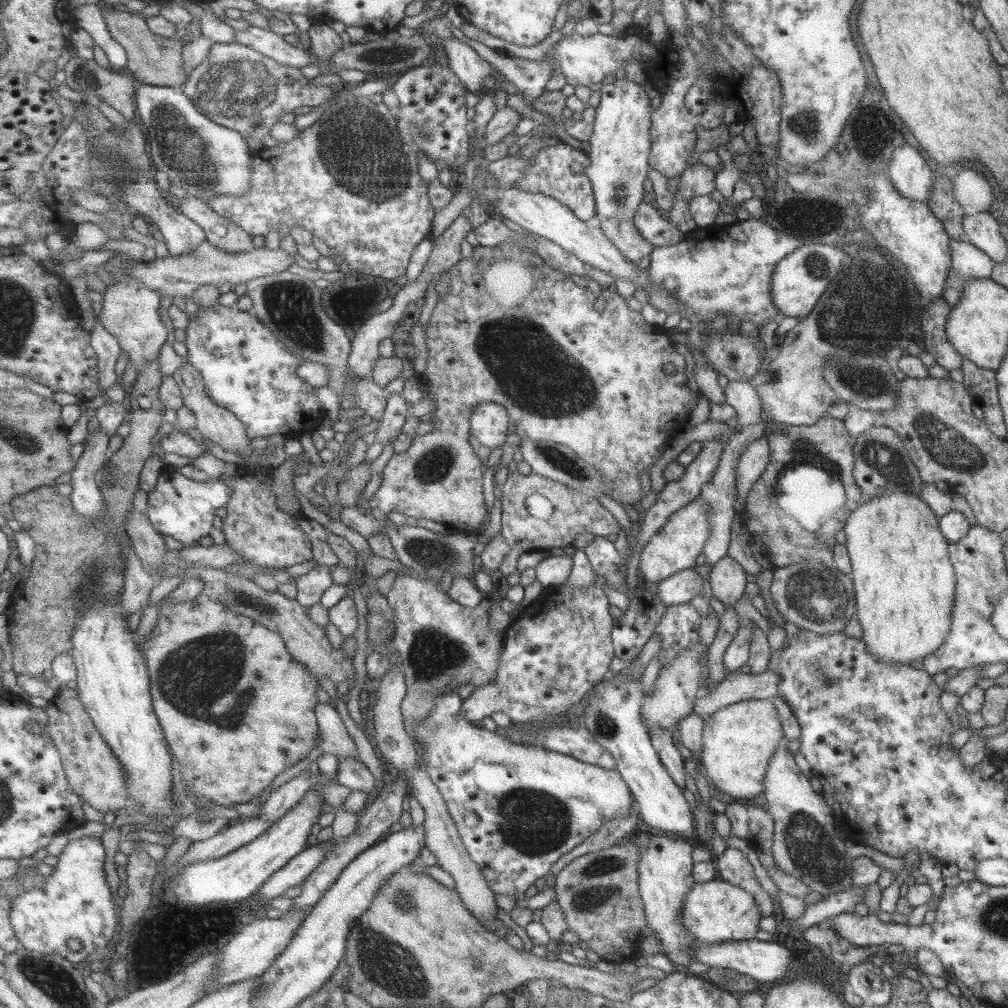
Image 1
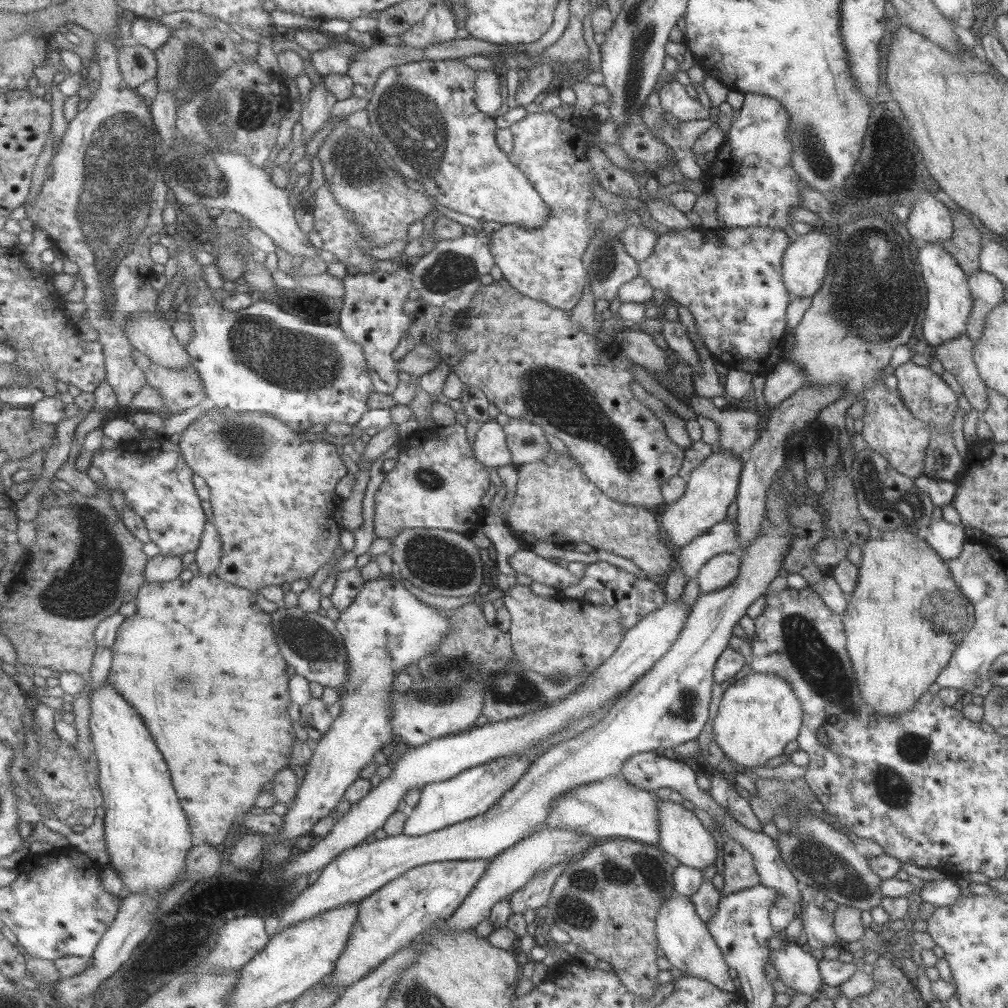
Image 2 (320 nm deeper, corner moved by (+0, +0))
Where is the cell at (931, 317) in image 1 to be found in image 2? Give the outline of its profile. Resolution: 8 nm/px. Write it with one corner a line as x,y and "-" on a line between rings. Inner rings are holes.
960,334
935,346
934,358
956,378
971,408
980,414
988,405
987,388
973,362
973,346
966,334

